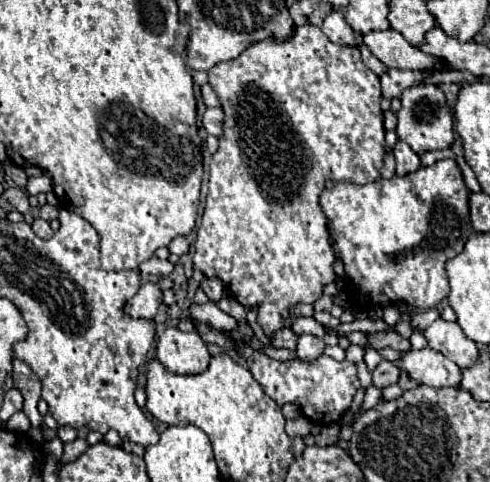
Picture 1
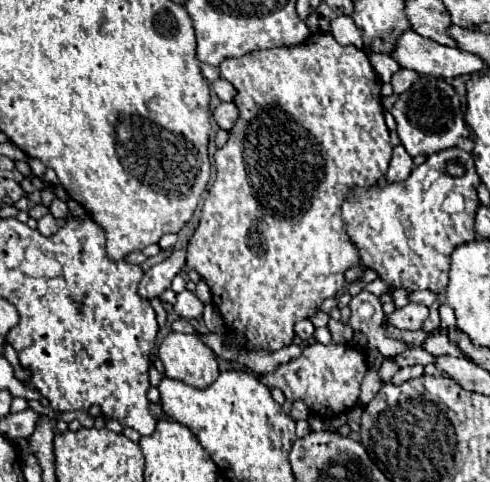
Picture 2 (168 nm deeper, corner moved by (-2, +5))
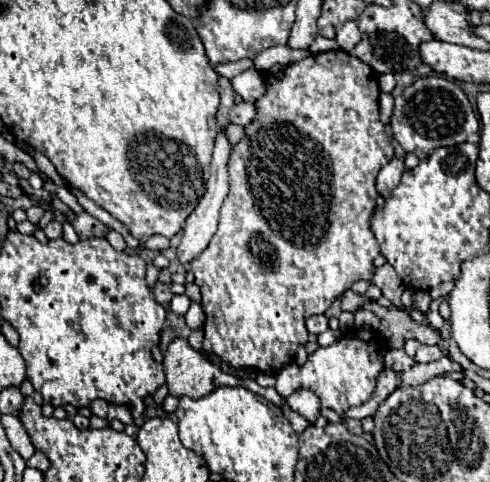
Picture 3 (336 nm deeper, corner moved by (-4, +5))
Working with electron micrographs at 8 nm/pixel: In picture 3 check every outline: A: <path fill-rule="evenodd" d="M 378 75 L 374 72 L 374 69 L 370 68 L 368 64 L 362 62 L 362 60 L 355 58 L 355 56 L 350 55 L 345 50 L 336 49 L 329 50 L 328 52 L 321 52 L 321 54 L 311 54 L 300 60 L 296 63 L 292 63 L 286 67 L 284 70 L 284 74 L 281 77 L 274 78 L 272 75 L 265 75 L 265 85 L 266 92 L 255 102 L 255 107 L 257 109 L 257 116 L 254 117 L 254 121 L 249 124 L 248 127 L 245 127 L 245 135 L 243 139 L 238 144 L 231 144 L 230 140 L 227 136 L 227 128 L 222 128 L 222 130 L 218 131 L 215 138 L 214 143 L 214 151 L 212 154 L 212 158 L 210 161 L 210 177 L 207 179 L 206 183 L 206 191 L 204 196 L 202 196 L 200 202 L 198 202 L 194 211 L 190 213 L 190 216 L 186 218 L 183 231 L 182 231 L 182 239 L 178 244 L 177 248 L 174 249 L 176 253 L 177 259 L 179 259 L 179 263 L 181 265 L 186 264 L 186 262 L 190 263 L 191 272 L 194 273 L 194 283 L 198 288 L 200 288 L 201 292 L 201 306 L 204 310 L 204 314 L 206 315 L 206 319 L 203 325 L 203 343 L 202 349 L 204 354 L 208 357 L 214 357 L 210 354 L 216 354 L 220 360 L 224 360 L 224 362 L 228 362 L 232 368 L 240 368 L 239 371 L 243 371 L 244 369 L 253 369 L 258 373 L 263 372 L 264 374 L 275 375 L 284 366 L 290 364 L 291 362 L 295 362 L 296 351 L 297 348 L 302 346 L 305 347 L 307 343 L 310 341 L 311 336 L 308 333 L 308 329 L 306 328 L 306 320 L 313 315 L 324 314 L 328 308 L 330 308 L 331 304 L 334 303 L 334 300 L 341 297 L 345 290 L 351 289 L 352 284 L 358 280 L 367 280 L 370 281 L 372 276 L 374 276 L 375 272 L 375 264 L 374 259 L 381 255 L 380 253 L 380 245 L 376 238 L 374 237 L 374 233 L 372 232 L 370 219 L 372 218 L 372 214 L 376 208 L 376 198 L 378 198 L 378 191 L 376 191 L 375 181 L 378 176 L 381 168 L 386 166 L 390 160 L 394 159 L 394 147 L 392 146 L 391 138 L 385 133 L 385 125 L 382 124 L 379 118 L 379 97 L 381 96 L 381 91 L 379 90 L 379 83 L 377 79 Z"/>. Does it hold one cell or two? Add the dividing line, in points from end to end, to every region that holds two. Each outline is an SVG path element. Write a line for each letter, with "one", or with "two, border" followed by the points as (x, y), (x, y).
A: two, border (233, 145), (227, 163), (229, 188), (218, 212), (215, 231), (205, 248), (189, 262)

